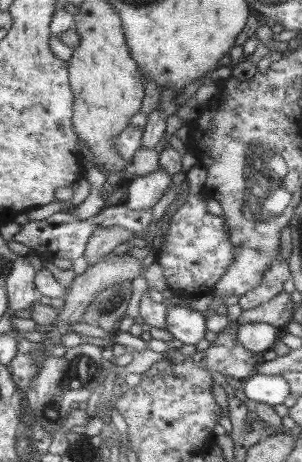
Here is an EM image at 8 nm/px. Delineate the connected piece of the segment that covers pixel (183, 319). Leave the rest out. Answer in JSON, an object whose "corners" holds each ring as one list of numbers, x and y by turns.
{"corners":[[167,305,164,315,165,327,172,337,185,345,194,346,205,334,205,318,202,312,187,305]]}

